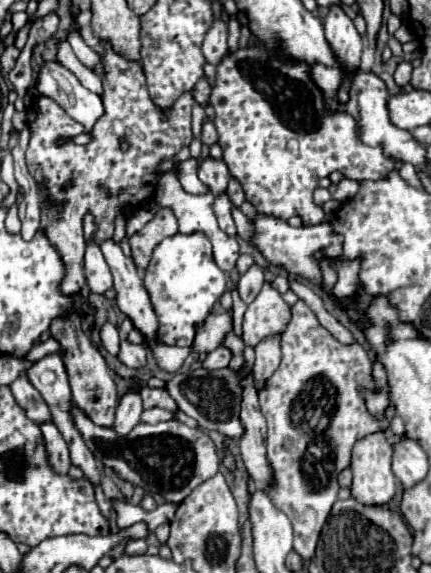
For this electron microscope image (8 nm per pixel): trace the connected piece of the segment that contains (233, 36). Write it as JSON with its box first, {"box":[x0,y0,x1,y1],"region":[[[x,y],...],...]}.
{"box":[228,18,241,53],"region":[[[231,18],[228,22],[228,32],[228,50],[232,53],[238,49],[238,42],[241,33],[240,24],[236,19]]]}

